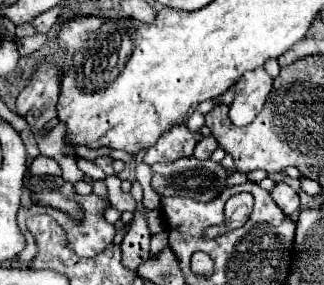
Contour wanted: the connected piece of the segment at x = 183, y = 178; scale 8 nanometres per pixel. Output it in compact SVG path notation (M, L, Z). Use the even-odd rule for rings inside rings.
M194 155L166 165L152 165L152 171L152 187L156 193L182 195L202 203L214 201L218 197L218 187L224 189L230 175L230 171L220 163L214 163L212 159L200 161Z

